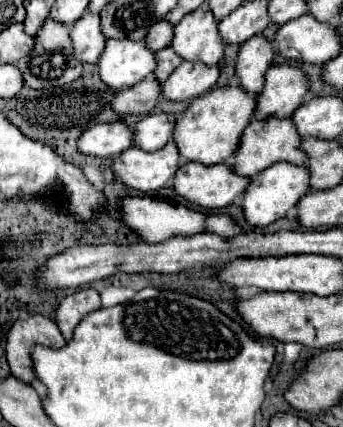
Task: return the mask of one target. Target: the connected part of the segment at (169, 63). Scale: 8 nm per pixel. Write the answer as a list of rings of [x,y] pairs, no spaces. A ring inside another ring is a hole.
[[[171,46],[159,50],[157,52],[157,70],[155,70],[157,80],[163,82],[165,78],[169,78],[171,70],[175,70],[181,62],[183,62],[183,58],[179,58],[179,54],[175,54],[175,50],[171,50]]]

